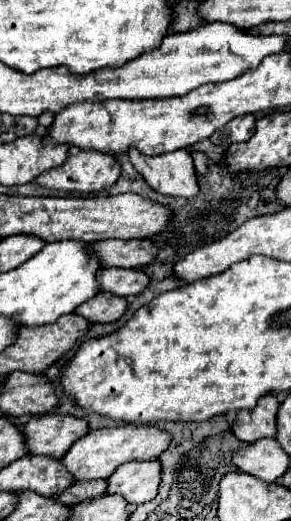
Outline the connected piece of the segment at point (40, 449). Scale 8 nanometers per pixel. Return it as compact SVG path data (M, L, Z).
M44 414L32 418L22 432L26 434L26 444L30 454L62 458L70 446L88 434L88 422L84 418Z

